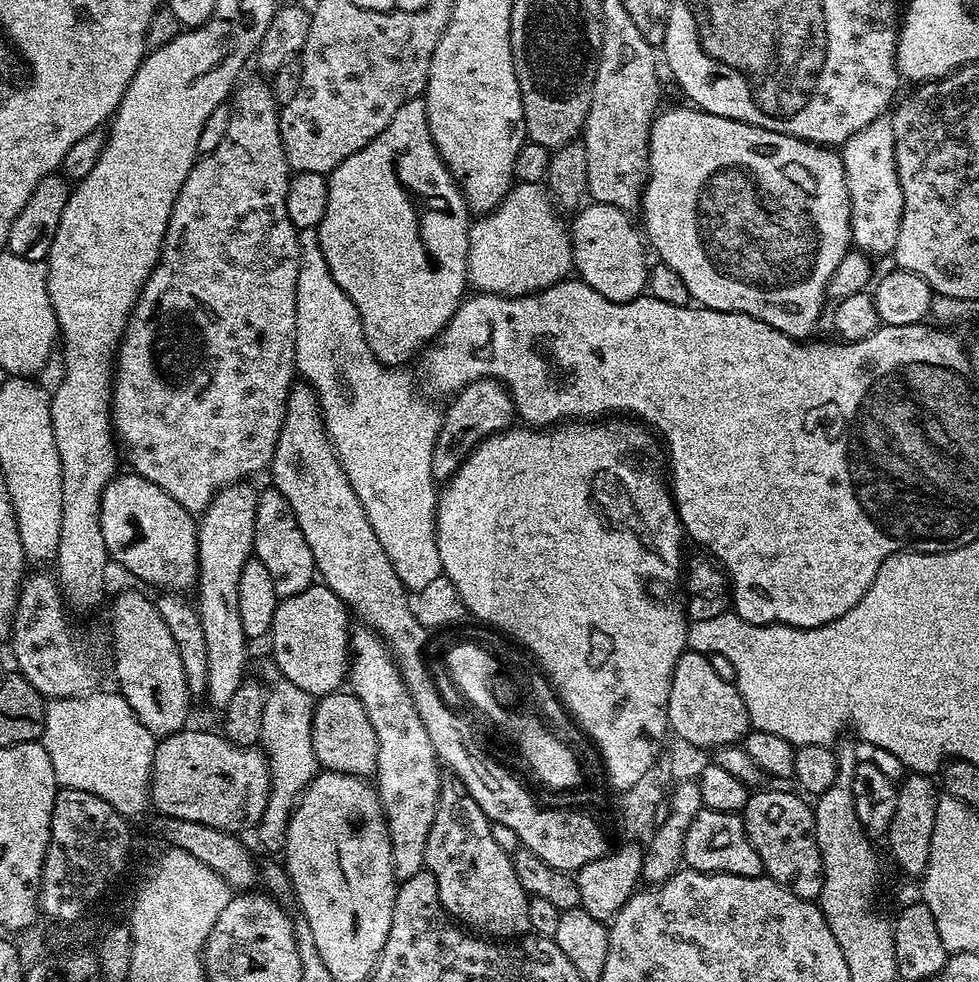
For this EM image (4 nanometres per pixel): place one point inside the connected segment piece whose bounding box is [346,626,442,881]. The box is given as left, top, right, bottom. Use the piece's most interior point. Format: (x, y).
(408, 777)

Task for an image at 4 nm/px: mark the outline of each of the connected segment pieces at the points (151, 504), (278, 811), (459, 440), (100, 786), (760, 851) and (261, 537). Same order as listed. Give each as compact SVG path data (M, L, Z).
M135 474L117 475L106 486L100 499L100 521L102 522L102 538L106 542L106 550L113 561L116 560L128 572L133 572L140 580L148 584L157 584L160 590L170 594L184 594L195 585L196 567L198 566L198 546L196 545L197 521L193 513L186 511L166 490L154 486L146 478Z
M268 666L262 680L266 685L266 706L262 706L260 744L268 758L272 789L258 825L258 833L260 832L260 840L266 847L279 849L284 843L293 808L318 774L312 737L314 698L306 694L302 686L294 686L294 682L287 680L275 666Z
M472 380L461 392L455 393L452 402L448 409L443 409L438 438L430 458L432 479L437 482L448 481L459 470L460 463L468 457L468 453L486 437L513 427L516 416L512 393L498 380Z
M93 690L86 696L71 696L61 700L49 699L46 704L46 726L42 743L46 754L50 754L50 766L54 766L56 782L60 788L86 790L94 794L125 818L140 816L150 808L150 789L152 786L152 763L156 757L157 737L130 710L126 698L119 691L100 692Z
M780 788L753 791L744 807L742 819L748 840L758 858L762 858L768 879L790 890L798 898L815 901L822 890L824 867L818 842L814 838L813 805L803 795L800 796L783 792Z
M265 487L258 498L258 510L254 518L254 546L252 547L255 559L266 566L270 579L274 581L274 590L277 597L283 598L302 594L317 579L314 554L310 554L310 545L302 535L298 526L298 518L294 518L294 510L290 510L290 502L282 498L276 488Z

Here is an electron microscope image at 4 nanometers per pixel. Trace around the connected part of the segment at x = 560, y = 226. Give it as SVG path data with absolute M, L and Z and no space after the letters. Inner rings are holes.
M517 183L509 188L494 211L471 221L468 230L469 285L480 294L527 296L565 279L574 268L572 242L569 229L560 221L559 214L552 197L539 183Z

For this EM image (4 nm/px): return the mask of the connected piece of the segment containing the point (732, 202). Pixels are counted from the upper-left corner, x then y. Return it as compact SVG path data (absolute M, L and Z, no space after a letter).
M687 106L688 108L668 108L657 111L655 120L652 121L652 129L650 130L650 142L648 143L648 182L644 186L644 194L642 197L642 213L644 212L643 231L646 233L647 243L650 245L651 251L656 251L661 261L670 266L670 270L674 270L674 274L678 274L678 278L682 278L682 282L686 282L686 290L689 297L701 308L712 308L716 312L741 312L747 316L753 316L755 320L761 320L770 325L774 330L778 330L782 334L786 334L792 340L801 342L807 341L808 336L812 332L812 327L820 320L820 307L826 304L826 293L828 283L834 274L834 270L838 270L838 262L842 262L842 258L850 251L852 244L852 211L850 210L850 198L848 197L848 187L846 186L846 174L844 173L844 163L840 161L839 151L833 150L828 146L813 144L811 140L799 140L785 132L775 132L774 130L766 130L762 126L754 126L746 122L738 122L730 118L722 118L718 114L710 114L702 112L695 106Z

